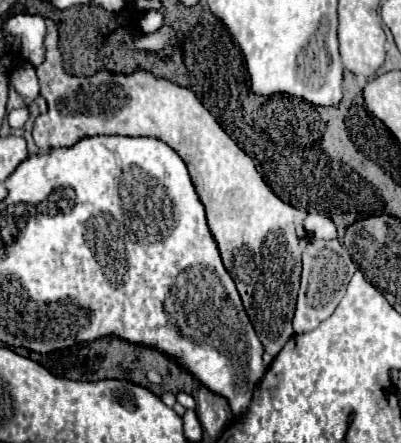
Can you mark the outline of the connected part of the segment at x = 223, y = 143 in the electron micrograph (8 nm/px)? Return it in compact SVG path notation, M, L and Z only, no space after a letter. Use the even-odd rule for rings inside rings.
M46 18L46 38L44 38L44 62L36 68L36 76L38 76L38 82L40 82L40 96L46 100L48 104L48 112L40 114L36 120L34 120L34 128L32 128L32 136L34 136L34 142L40 150L50 150L50 148L58 148L58 146L72 146L74 142L78 142L82 136L94 136L94 134L122 134L122 136L154 136L154 138L160 138L164 140L166 144L170 144L174 150L178 150L180 158L186 162L188 170L190 170L190 178L196 186L196 192L202 200L202 204L206 206L206 218L208 218L208 228L214 236L214 240L218 242L218 248L220 248L220 254L222 254L222 262L226 266L226 270L230 272L230 276L234 278L236 286L238 286L238 292L242 296L242 302L244 302L244 308L248 312L248 318L258 334L258 338L262 340L264 344L264 350L272 356L276 356L282 346L288 342L288 338L294 334L292 330L292 316L294 316L294 306L296 306L296 294L298 294L298 284L300 284L300 272L302 272L302 252L306 248L306 242L308 242L308 232L304 228L304 220L306 220L306 212L282 202L262 180L262 176L258 174L252 158L238 148L238 144L220 128L220 124L216 122L216 118L204 108L204 104L198 100L198 96L194 96L194 92L188 92L186 88L178 86L178 84L170 84L170 80L158 80L154 78L154 74L146 72L146 70L134 70L130 76L122 76L122 72L106 72L106 70L98 70L94 76L74 76L74 74L68 74L62 66L62 54L58 50L58 28L54 24L52 18Z

